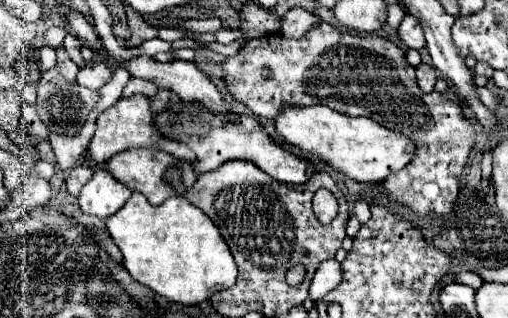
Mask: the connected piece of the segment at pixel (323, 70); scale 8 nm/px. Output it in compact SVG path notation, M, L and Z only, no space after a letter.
M321 23L301 39L287 39L277 33L271 33L247 41L237 55L229 57L225 63L225 77L231 97L235 101L245 103L255 115L267 115L267 119L273 119L279 111L283 111L283 107L289 105L297 107L327 105L349 117L369 117L381 123L383 127L413 137L417 141L417 151L413 161L405 169L389 175L381 185L381 193L387 193L391 201L403 203L419 215L431 215L431 217L451 215L459 195L459 177L475 143L475 129L463 117L459 99L451 89L445 93L433 91L429 95L419 91L415 79L415 67L407 63L405 51L393 41L379 35L353 35L349 31L341 31L339 27L327 23Z

